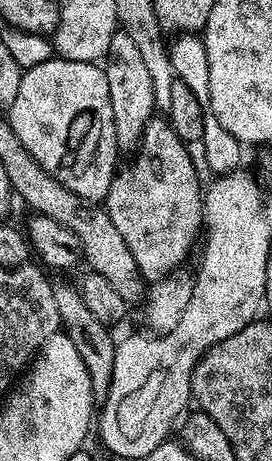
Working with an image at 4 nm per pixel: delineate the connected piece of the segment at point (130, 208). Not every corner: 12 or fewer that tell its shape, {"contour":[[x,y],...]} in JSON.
{"contour":[[164,116],[103,207],[152,283],[202,236],[203,180]]}

